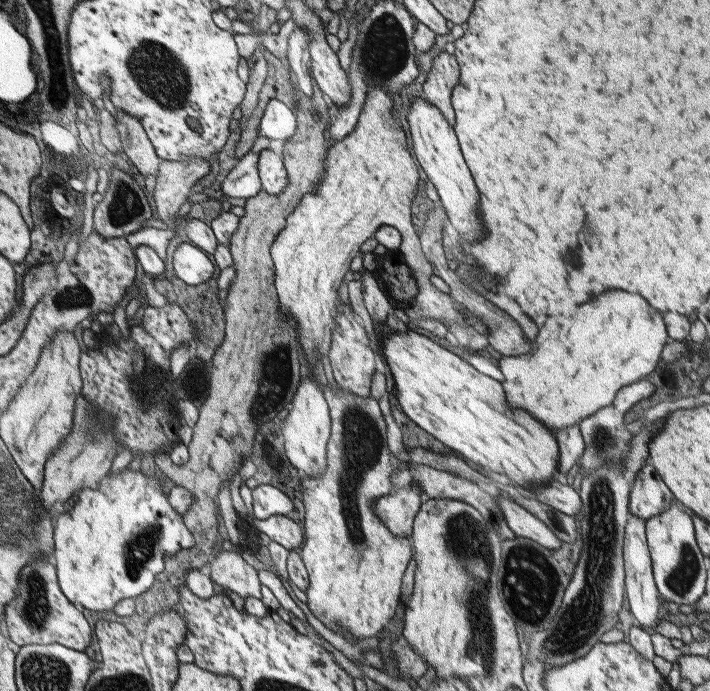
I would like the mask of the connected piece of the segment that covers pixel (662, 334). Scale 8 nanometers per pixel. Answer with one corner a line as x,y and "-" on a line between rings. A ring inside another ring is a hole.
610,290
606,294
600,294
598,298
592,298
578,308
578,314
574,318
560,318
558,326
556,318
548,318
540,328
530,354
503,356
499,360
500,370
505,376
504,389
509,406
522,408
534,414
534,418
538,420
542,418
542,422
548,422
545,426
550,426
550,430
554,432
578,424
598,413
604,406
613,404
620,388
638,382
646,374
654,372
668,340
666,327
662,316
642,296
622,290

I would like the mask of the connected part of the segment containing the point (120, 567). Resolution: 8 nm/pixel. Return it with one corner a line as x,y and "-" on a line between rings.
128,466
119,474
110,473
102,481
100,489
80,491
78,498
78,503
71,511
62,514
59,526
55,528
56,563
61,586
70,601
90,610
114,611
122,600
146,595
157,584
159,574
167,569
169,557
179,557
185,549
196,546
192,530
184,524
184,514
180,514
168,500
158,476
150,478

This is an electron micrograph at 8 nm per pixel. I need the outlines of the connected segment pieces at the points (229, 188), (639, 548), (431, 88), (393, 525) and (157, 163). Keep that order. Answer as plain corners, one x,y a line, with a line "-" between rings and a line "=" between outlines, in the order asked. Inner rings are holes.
251,152
239,163
221,184
223,192
234,198
254,198
262,191
262,177
260,170
261,153
=
635,514
628,516
628,523
624,527
623,557
625,568
625,592
629,600
630,610
634,618
638,619
642,627
654,628
661,612
660,598
653,575
651,554
645,534
645,521
=
442,52
434,58
430,74
422,85
425,98
442,110
443,114
446,110
446,118
450,118
450,122
456,122
451,96
454,86
458,84
459,76
459,64
456,58
448,52
=
409,478
399,482
390,496
380,497
373,511
380,522
396,537
411,538
414,517
420,510
423,492
=
117,109
117,128
125,152
145,176
154,174
158,178
164,159
158,154
144,124
137,116

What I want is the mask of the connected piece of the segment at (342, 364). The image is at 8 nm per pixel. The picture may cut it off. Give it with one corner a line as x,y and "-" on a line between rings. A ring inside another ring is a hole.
350,305
337,306
336,328
332,333
328,358
335,380
342,390
353,392
358,396
371,396
370,384
376,372
376,358
374,358
374,350
370,348
370,340
366,336
365,328
356,322
354,313

